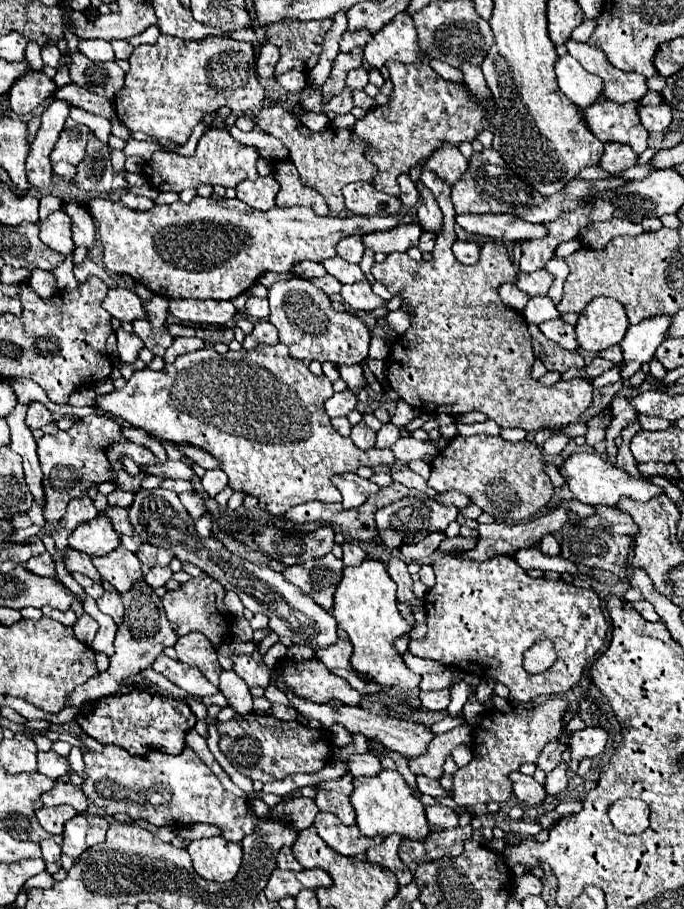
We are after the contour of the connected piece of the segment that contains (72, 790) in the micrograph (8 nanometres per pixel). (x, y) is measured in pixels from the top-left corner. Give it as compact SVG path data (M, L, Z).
M56 780L56 784L54 784L52 790L48 790L46 794L42 794L42 804L44 806L68 804L76 812L86 812L88 810L88 800L86 800L84 792L80 790L80 786L74 786L70 782L58 782L58 780Z

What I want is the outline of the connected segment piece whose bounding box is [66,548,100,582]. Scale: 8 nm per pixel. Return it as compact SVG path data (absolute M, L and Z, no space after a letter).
M66 548L66 568L70 572L82 572L88 578L100 582L100 572L94 568L94 564L92 564L92 560L90 560L88 554L78 554L76 550Z

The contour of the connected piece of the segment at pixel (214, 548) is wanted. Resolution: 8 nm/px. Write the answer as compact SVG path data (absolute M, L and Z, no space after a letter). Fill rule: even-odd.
M164 488L140 490L134 496L134 502L128 512L136 534L144 542L170 548L178 560L202 568L210 578L218 580L226 590L236 592L248 610L266 612L266 616L270 618L270 628L280 638L290 638L294 644L310 646L314 652L318 648L326 648L338 642L336 620L326 610L322 610L312 598L308 598L296 586L286 582L280 572L274 572L270 568L260 568L244 558L236 558L216 538L208 538L208 540L198 538L194 530L194 520L188 516L186 508L180 504L178 496L172 490L164 490Z

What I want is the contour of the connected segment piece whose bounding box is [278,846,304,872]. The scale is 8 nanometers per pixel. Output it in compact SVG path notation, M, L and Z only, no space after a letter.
M282 848L280 850L280 854L278 854L278 868L280 870L294 870L294 872L300 872L300 870L304 870L302 868L302 864L298 864L296 862L296 858L294 858L294 854L292 854L292 850L290 848Z

